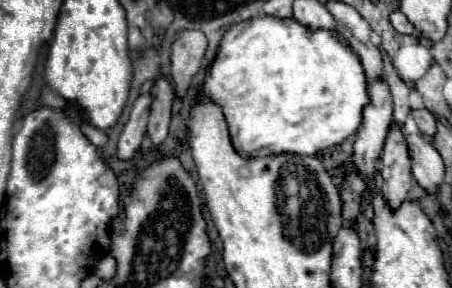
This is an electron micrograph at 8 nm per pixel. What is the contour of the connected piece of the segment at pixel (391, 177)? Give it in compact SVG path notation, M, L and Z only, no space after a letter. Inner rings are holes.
M399 124L389 128L385 146L381 152L381 194L389 200L391 208L397 208L407 198L411 188L411 154Z

